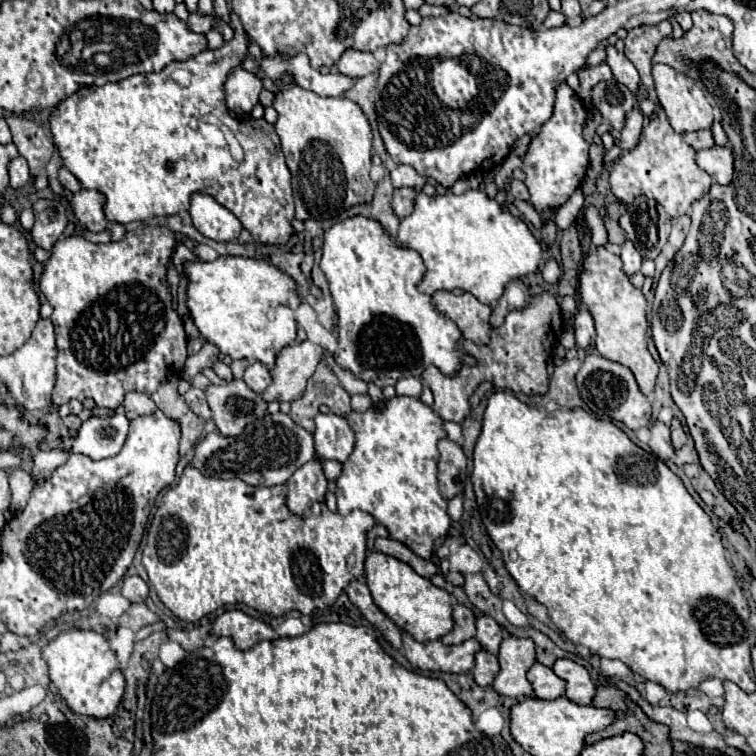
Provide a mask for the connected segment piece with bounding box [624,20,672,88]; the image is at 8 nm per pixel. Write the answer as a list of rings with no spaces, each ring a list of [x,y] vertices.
[[[668,20],[654,24],[654,26],[638,26],[632,28],[624,40],[626,58],[636,66],[640,80],[646,88],[652,86],[652,56],[656,54],[656,48],[662,40],[672,38],[672,26]]]

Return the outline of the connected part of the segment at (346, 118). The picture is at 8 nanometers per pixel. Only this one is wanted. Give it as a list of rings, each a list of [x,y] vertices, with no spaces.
[[[288,76],[278,82],[282,92],[276,94],[274,110],[278,112],[276,132],[282,140],[282,152],[286,156],[286,164],[292,172],[292,188],[296,202],[296,218],[298,220],[330,220],[340,216],[344,210],[356,204],[372,202],[376,184],[370,180],[372,168],[372,132],[366,116],[360,106],[344,96],[340,98],[324,98],[310,90],[296,86]]]

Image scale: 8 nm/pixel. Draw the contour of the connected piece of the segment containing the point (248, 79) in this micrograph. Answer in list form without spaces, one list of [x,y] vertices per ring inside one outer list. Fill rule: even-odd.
[[[236,68],[230,72],[226,84],[226,104],[236,116],[248,116],[252,108],[258,104],[258,96],[264,90],[262,80],[246,72],[244,68]]]

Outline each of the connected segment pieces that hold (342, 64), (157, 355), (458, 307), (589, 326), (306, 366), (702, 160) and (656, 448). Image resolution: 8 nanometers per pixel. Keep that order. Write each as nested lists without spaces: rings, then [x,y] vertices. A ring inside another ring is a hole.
[[[346,50],[342,58],[338,60],[338,70],[340,74],[348,78],[362,78],[366,74],[376,72],[380,62],[374,58],[370,52],[360,52],[360,50]]]
[[[140,226],[140,228],[134,228],[134,230],[128,230],[124,234],[124,238],[120,242],[108,242],[108,244],[94,244],[78,234],[74,236],[68,236],[68,238],[62,238],[54,244],[52,248],[52,256],[46,264],[46,270],[40,278],[40,290],[44,292],[46,300],[50,302],[50,306],[54,308],[50,320],[54,324],[54,330],[56,330],[56,342],[58,342],[58,358],[56,358],[56,386],[54,386],[54,394],[52,394],[52,404],[54,406],[62,406],[66,404],[68,400],[76,398],[76,400],[84,400],[84,398],[92,398],[96,402],[98,408],[110,408],[114,410],[116,406],[122,404],[124,400],[124,394],[130,392],[130,390],[138,390],[138,392],[144,392],[144,394],[152,394],[160,382],[170,376],[170,374],[180,374],[182,372],[182,366],[188,358],[186,354],[186,344],[188,344],[188,336],[184,332],[184,324],[178,316],[178,312],[174,310],[172,306],[172,292],[170,292],[170,284],[166,280],[166,270],[168,270],[168,262],[174,254],[174,248],[176,248],[176,234],[166,228],[166,226]]]
[[[440,290],[432,294],[432,302],[440,312],[444,312],[458,324],[464,338],[476,344],[490,342],[490,306],[478,302],[476,296],[472,296],[470,292],[456,296],[452,292]]]
[[[584,304],[578,306],[578,314],[574,316],[574,332],[576,332],[576,344],[580,348],[588,348],[594,338],[594,320],[592,314]]]
[[[310,340],[282,348],[272,368],[272,384],[266,388],[262,398],[266,402],[292,402],[304,396],[304,386],[308,378],[314,374],[316,366],[324,358],[324,348]]]
[[[714,146],[710,150],[700,150],[696,154],[696,162],[722,186],[730,184],[734,178],[734,158],[732,158],[732,150],[728,150],[726,146]]]
[[[656,422],[652,426],[652,436],[648,440],[648,446],[652,448],[652,452],[662,460],[670,460],[674,456],[674,446],[672,446],[672,440],[670,440],[670,428],[662,422]]]

